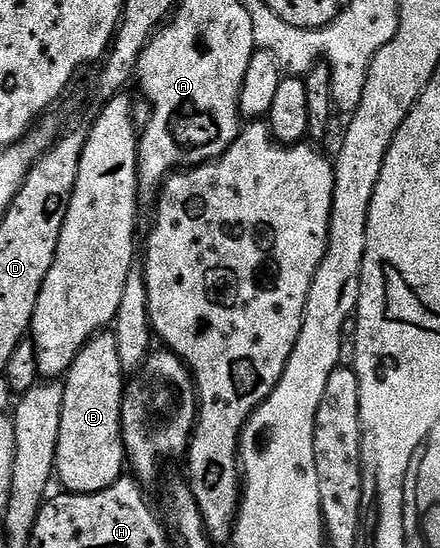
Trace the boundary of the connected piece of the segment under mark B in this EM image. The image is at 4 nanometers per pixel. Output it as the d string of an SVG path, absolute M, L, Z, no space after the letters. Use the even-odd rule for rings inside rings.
M99 333L89 339L64 376L64 403L54 469L57 482L62 482L67 492L91 495L123 478L127 461L120 430L124 398L122 378L124 372L113 333Z

